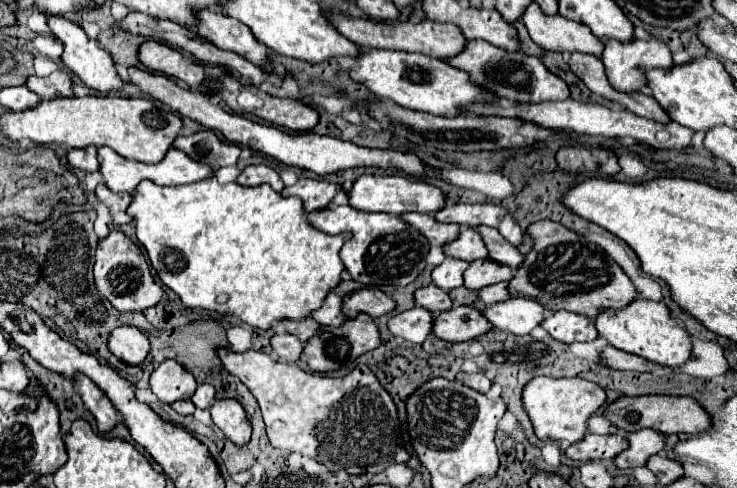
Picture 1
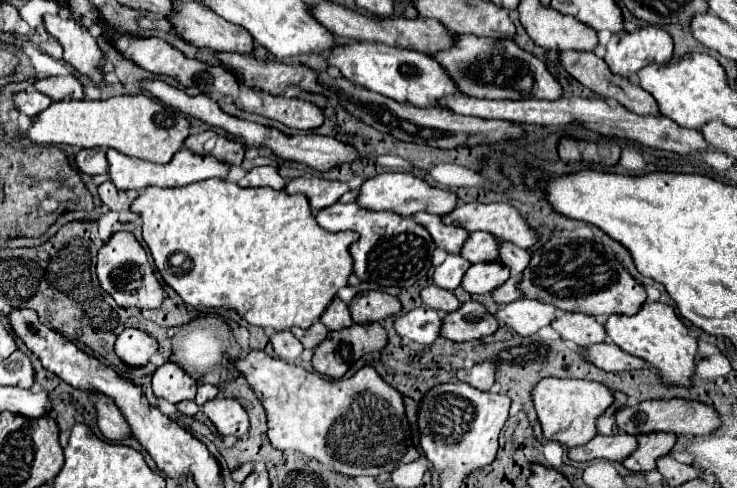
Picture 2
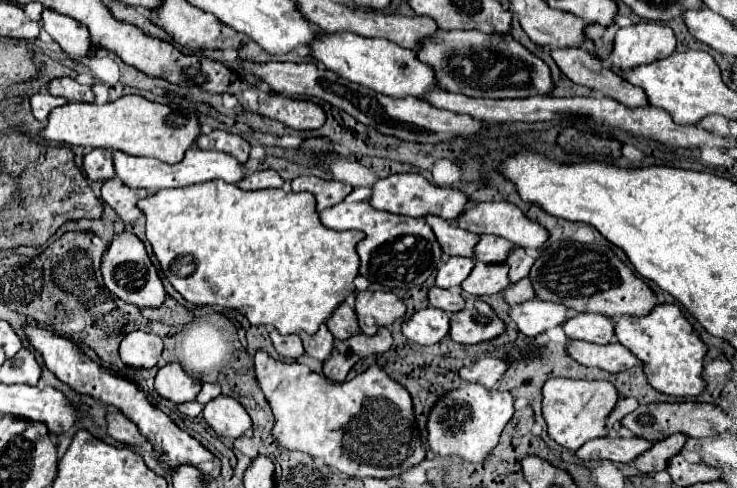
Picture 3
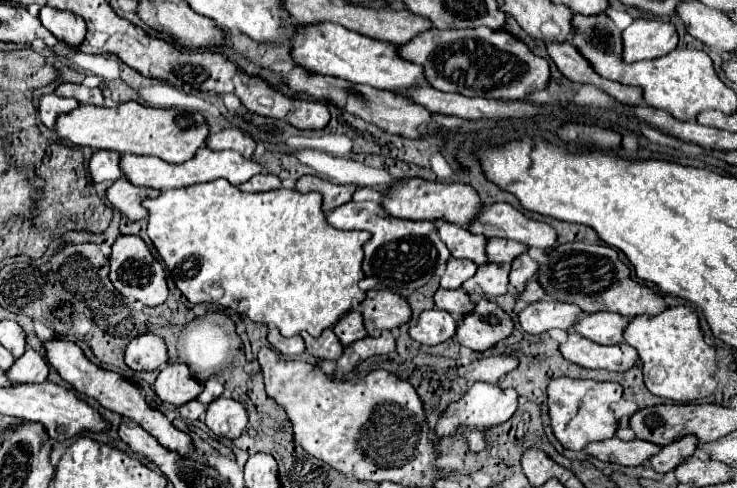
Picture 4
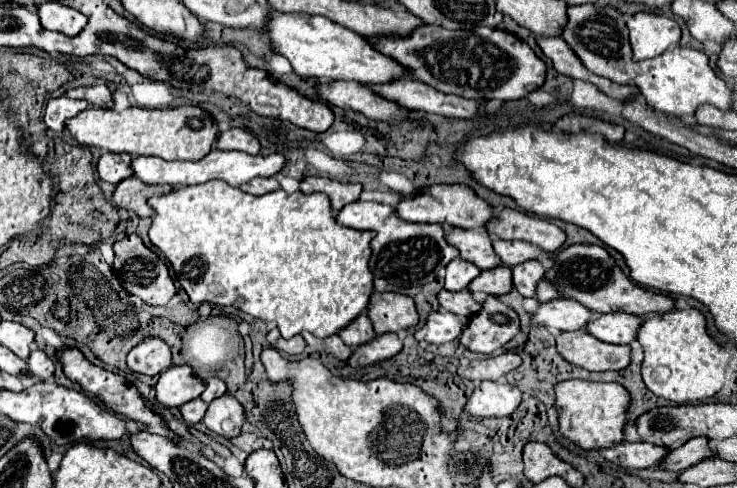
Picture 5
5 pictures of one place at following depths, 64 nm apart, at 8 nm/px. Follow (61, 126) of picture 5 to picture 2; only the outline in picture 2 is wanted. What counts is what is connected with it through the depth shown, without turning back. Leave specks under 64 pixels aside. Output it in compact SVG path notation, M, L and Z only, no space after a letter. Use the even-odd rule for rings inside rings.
M20 92L20 94L14 96L16 108L18 108L22 114L30 116L30 118L36 118L36 116L38 116L42 110L46 110L46 106L50 106L52 102L54 102L54 100L48 98L48 96L42 94L42 92Z

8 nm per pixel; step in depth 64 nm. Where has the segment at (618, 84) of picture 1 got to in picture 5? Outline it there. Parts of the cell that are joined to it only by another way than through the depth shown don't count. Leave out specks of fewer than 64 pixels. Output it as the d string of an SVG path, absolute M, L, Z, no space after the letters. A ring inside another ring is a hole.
M638 12L628 20L630 44L634 50L634 60L646 60L660 56L666 48L678 44L680 26L674 18Z

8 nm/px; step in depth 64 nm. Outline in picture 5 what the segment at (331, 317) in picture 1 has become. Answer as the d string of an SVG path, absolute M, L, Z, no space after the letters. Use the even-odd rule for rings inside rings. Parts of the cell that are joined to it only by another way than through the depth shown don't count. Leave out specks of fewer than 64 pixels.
M362 314L358 320L354 320L350 326L346 326L344 330L340 330L340 338L350 346L350 348L358 348L366 342L370 342L374 338L374 330L372 330L372 322L366 314Z

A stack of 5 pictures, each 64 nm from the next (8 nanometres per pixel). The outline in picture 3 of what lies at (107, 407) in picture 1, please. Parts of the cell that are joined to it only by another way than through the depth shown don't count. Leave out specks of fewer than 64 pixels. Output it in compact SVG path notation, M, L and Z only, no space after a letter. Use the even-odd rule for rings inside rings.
M114 412L114 414L108 414L108 432L112 438L124 442L124 444L130 444L130 446L142 446L142 444L148 444L148 440L140 434L138 426L130 420L126 420L120 412Z

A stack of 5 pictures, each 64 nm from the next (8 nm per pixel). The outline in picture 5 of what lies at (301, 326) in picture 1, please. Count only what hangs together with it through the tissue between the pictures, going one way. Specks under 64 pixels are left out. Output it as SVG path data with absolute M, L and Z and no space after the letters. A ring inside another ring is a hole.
M304 332L302 336L306 338L306 344L310 346L310 350L314 350L314 352L330 352L330 354L338 356L338 360L348 360L352 354L352 348L346 346L340 336L330 336L326 340L314 338L310 332Z

